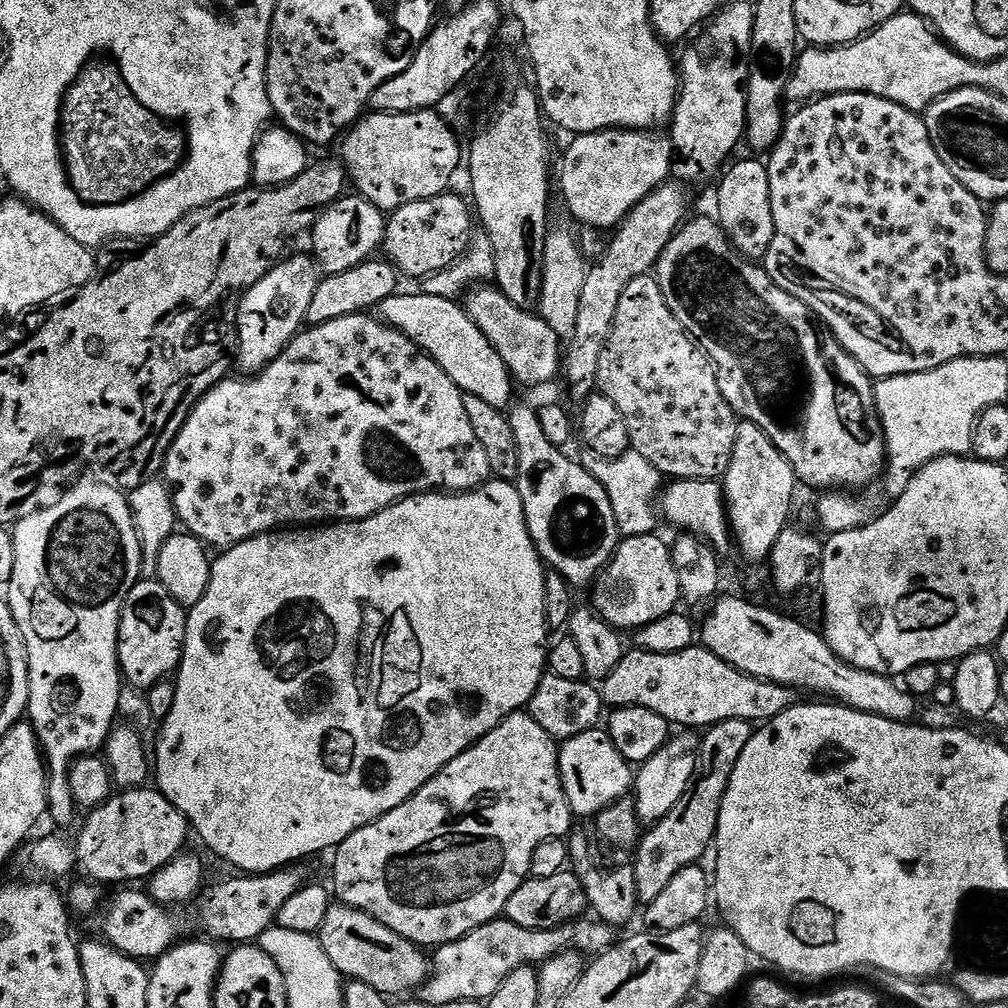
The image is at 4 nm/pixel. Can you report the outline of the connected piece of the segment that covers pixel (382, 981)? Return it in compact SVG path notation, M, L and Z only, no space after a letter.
M333 903L318 935L322 950L326 950L326 958L334 962L341 977L349 981L366 982L366 986L374 986L374 990L383 996L400 998L415 993L424 987L424 981L430 975L430 960L424 957L426 952L423 947L394 934L394 930L382 926L382 922L357 908Z

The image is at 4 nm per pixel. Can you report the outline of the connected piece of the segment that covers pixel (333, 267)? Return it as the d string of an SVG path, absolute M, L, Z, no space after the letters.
M348 194L328 205L316 217L316 223L310 229L312 235L311 255L314 257L319 271L324 276L342 274L342 270L350 270L354 266L371 260L381 251L384 243L386 216L359 194Z

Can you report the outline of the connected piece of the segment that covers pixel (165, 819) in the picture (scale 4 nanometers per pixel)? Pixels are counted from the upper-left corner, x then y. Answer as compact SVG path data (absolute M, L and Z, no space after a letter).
M141 786L139 788L130 788L124 791L121 791L119 794L113 795L111 800L108 800L105 804L101 806L101 808L93 808L91 811L87 813L88 816L84 820L84 825L80 828L80 833L76 836L76 844L72 840L67 840L64 836L44 836L40 841L37 842L36 845L33 846L32 849L29 847L27 849L28 852L28 860L33 864L34 867L37 868L40 872L45 872L45 877L48 878L56 878L52 876L68 876L72 871L77 868L78 871L81 872L81 877L87 878L92 882L99 882L101 885L107 886L107 884L120 884L116 886L124 886L129 882L136 882L132 880L144 880L147 881L159 868L164 868L168 863L170 863L174 857L181 855L185 851L184 843L187 842L188 836L190 837L190 825L188 823L188 819L176 809L175 806L169 802L159 790L152 786Z

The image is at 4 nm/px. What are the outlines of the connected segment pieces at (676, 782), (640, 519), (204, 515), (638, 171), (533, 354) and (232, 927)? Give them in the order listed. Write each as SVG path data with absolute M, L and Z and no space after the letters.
M680 730L677 734L669 735L668 741L644 764L639 765L634 776L634 799L636 802L636 813L641 825L651 826L657 824L674 806L678 806L678 798L686 794L686 786L694 778L696 763L700 757L701 737L692 730Z
M587 450L581 451L578 459L589 474L598 478L610 498L610 506L614 510L614 518L618 522L621 537L651 536L657 531L658 497L662 492L662 477L658 469L650 466L642 454L629 450L613 460L602 458Z
M375 315L334 318L334 322L305 327L267 368L251 378L232 379L221 380L196 403L178 438L174 438L162 469L162 479L172 495L177 521L209 549L233 548L255 536L284 530L289 526L323 526L329 522L361 520L378 514L383 508L389 508L391 504L397 504L408 496L419 496L422 492L472 492L488 483L492 476L486 450L482 450L482 442L474 438L470 418L466 415L465 393L460 391L446 370L442 370L438 362L420 351L417 344L406 338L406 334L385 324Z
M634 128L581 132L564 152L560 192L577 225L615 229L659 184L672 176L672 142L667 135Z
M476 286L467 293L466 311L469 318L490 338L490 346L502 354L502 362L510 370L517 385L540 388L562 372L562 337L535 311L519 308L495 286Z
M289 866L278 872L236 874L233 880L224 880L213 888L205 887L194 901L196 924L205 932L201 933L216 942L229 940L232 946L259 941L265 930L276 924L278 910L282 910L282 906L304 887L306 877L298 869Z

